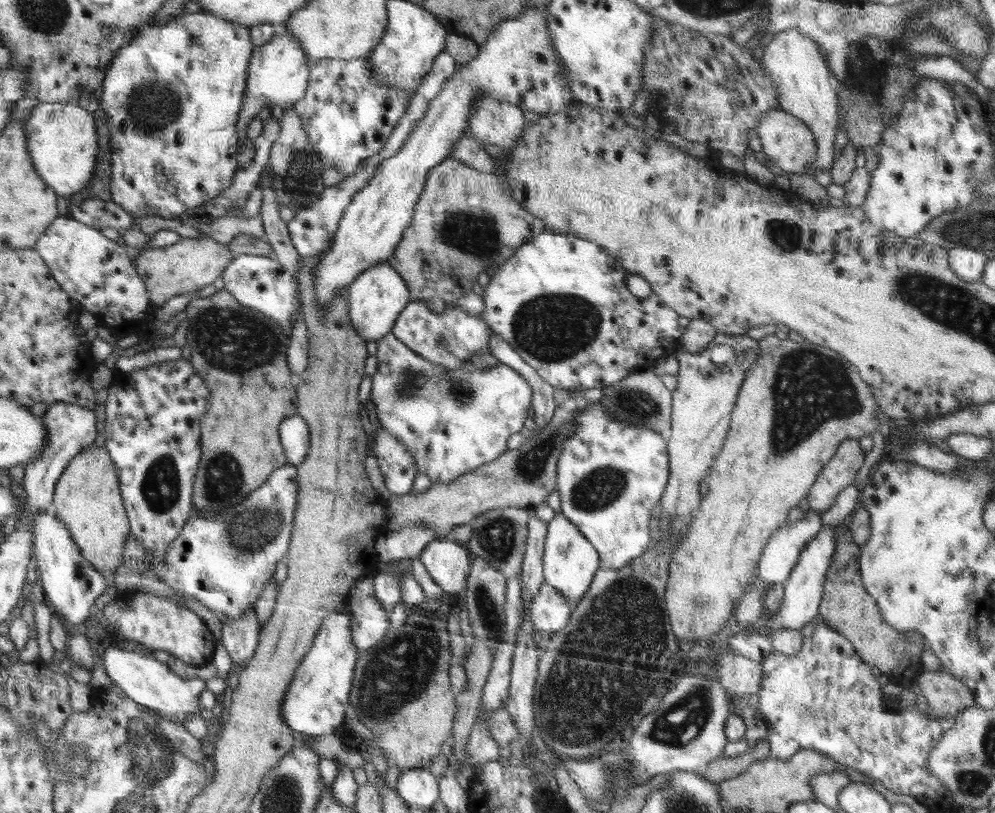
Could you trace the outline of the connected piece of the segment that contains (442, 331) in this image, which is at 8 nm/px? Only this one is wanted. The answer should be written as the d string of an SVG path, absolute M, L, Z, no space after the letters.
M416 301L409 302L404 307L402 314L396 319L392 334L428 362L453 371L470 369L470 362L476 353L489 353L488 339L492 330L483 316L470 315L462 311L458 305L446 308L443 313L437 314L428 309L425 302Z

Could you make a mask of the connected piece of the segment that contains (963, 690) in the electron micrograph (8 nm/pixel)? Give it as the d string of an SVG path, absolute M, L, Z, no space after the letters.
M923 670L915 678L917 684L928 702L930 714L939 721L948 718L956 718L964 709L970 708L975 704L975 700L971 690L965 687L960 679L957 679L953 674L941 672L930 672Z

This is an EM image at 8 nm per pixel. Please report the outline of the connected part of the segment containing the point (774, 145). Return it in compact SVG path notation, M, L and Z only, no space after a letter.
M780 109L771 110L761 118L756 131L762 144L761 152L773 166L778 166L787 175L806 174L811 170L811 164L817 159L817 144L815 136L805 122Z

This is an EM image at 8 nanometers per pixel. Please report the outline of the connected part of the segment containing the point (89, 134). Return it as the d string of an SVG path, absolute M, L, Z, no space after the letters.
M76 102L38 103L29 114L26 124L27 149L32 152L32 160L36 160L36 172L44 176L44 183L57 195L68 198L71 194L79 193L88 186L98 150L98 134L96 134L96 121L94 113L81 108Z

